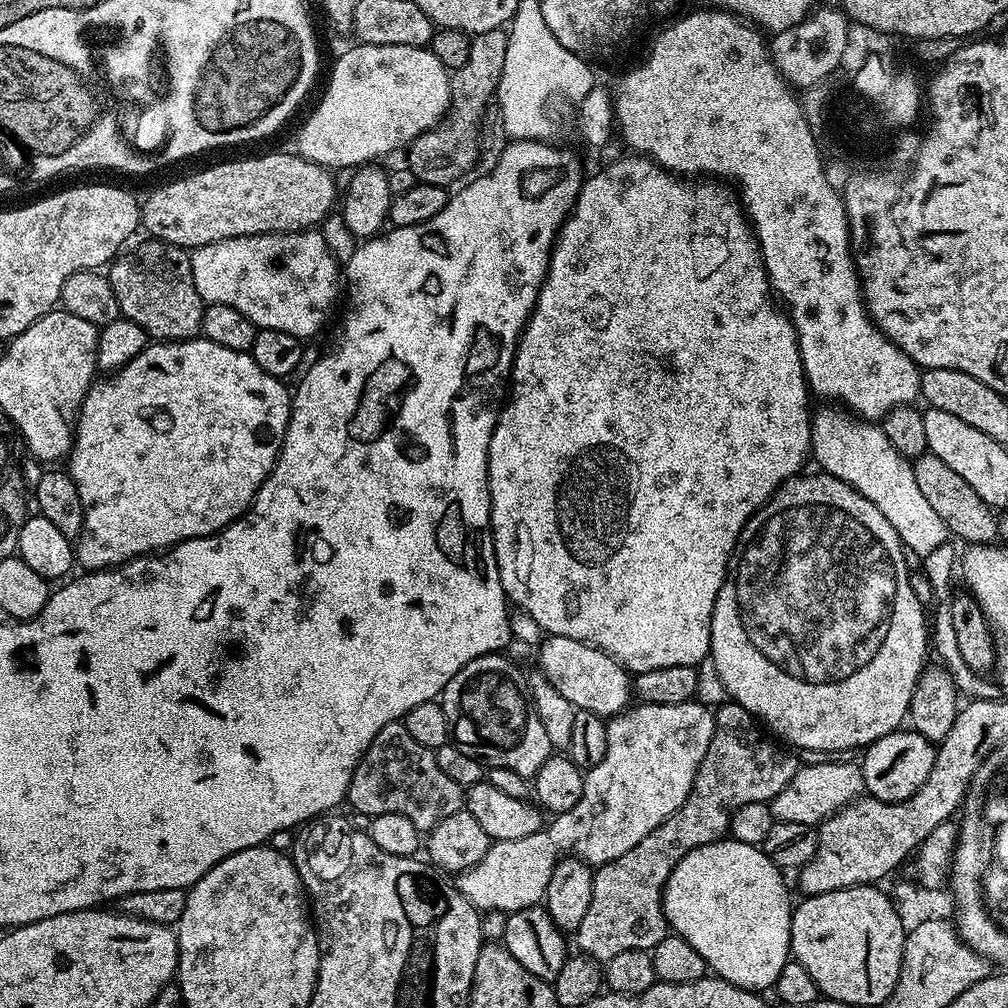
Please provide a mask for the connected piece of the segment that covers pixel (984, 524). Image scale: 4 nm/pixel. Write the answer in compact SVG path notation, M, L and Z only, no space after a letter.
M923 452L912 461L912 469L922 494L929 500L930 507L938 513L938 518L946 522L949 533L955 539L957 536L964 540L965 545L991 544L997 539L997 513L986 502L982 502L978 493L955 470L950 470L950 466L942 462L942 458L938 458L933 452Z

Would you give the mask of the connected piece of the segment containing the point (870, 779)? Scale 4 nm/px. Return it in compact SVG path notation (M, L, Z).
M904 731L886 734L863 749L860 772L864 775L864 792L875 800L902 802L910 798L934 770L937 745L916 731Z

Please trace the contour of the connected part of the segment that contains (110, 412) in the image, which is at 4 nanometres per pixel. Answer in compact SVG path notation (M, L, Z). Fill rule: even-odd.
M193 338L189 340L166 340L163 342L149 343L148 347L143 348L134 358L130 358L130 362L126 362L126 366L116 369L107 378L108 380L97 379L89 388L88 393L84 396L84 400L80 404L80 414L76 417L76 434L72 437L72 451L70 453L70 461L72 460L72 468L70 467L70 475L73 482L78 486L78 498L82 498L82 506L84 507L84 529L80 531L80 535L74 544L74 556L78 561L79 567L84 570L103 570L105 568L118 568L121 564L125 564L127 560L134 560L137 556L148 556L149 554L159 553L161 550L173 548L175 544L186 542L190 538L198 538L199 536L215 536L224 531L227 524L233 524L237 518L243 516L252 506L252 500L258 494L258 490L262 486L262 482L266 482L266 478L271 476L272 467L276 464L276 459L280 456L280 448L284 445L284 432L288 429L288 419L292 413L292 397L289 389L284 389L285 381L278 376L271 376L262 370L262 366L258 366L258 362L254 362L251 352L239 352L238 350L230 350L226 346L218 346L218 342L213 340L205 340L203 338Z

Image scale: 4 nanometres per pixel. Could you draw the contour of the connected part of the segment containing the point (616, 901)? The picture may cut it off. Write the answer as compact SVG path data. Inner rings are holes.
M727 703L715 709L714 738L710 738L710 750L706 750L706 758L702 758L702 766L698 766L694 786L684 805L670 814L662 826L650 830L650 834L646 834L646 838L642 838L634 850L626 850L622 858L614 858L614 862L601 864L593 871L594 894L590 898L586 918L582 918L582 926L578 926L574 933L574 940L580 947L577 949L592 960L606 962L614 958L614 954L623 954L625 950L650 950L658 946L658 942L662 942L662 938L670 932L668 920L664 916L664 887L674 866L678 866L678 862L682 862L682 858L686 858L686 854L690 854L690 850L699 844L725 839L729 835L728 824L732 821L733 812L746 806L746 802L767 804L779 792L786 790L786 782L794 778L798 767L797 753L766 734L765 729L742 705Z

